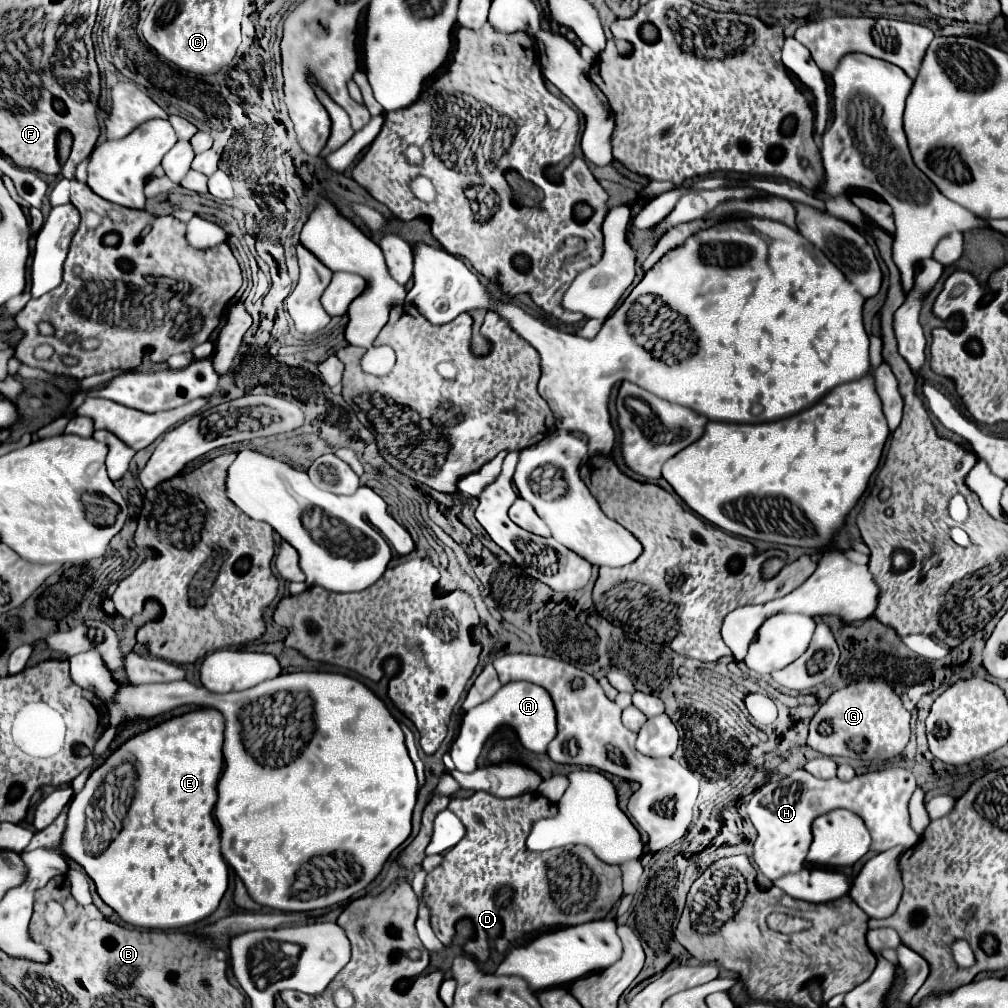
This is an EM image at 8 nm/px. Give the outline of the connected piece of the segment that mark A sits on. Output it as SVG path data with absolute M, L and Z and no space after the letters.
M509 682L501 686L501 690L491 700L487 700L477 708L471 708L463 716L461 732L451 746L451 760L455 762L455 768L459 772L473 772L477 768L477 760L481 756L483 744L499 726L511 726L517 732L523 748L527 748L529 752L545 752L547 744L557 734L555 708L549 692L531 682Z

